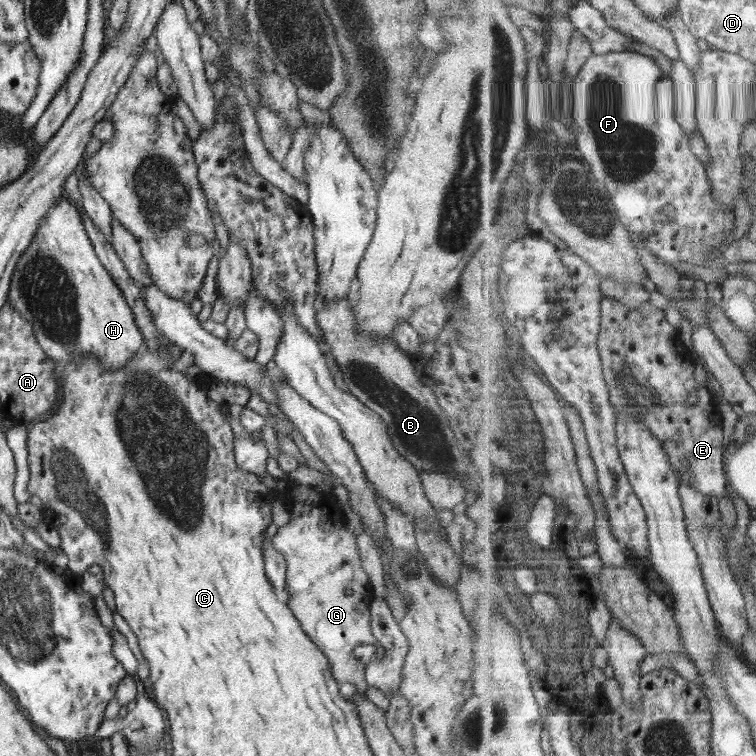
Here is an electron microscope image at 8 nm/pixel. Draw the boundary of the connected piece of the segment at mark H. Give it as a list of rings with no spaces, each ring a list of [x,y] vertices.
[[[62,197],[56,201],[56,204],[47,212],[45,219],[41,220],[38,230],[36,230],[35,239],[28,245],[28,248],[24,249],[22,256],[16,263],[14,274],[10,283],[9,295],[6,304],[10,305],[16,312],[20,313],[20,316],[24,317],[32,324],[34,337],[38,341],[39,345],[44,349],[44,352],[50,359],[58,360],[58,362],[64,362],[64,364],[72,364],[78,358],[96,358],[98,363],[101,364],[102,369],[119,369],[122,368],[128,361],[135,360],[137,352],[140,348],[146,347],[146,341],[140,329],[135,323],[135,316],[130,308],[130,305],[126,302],[123,292],[118,288],[118,285],[112,280],[111,274],[104,268],[104,265],[98,260],[96,256],[92,241],[88,238],[86,229],[84,228],[81,216],[79,215],[77,206],[68,198]]]

